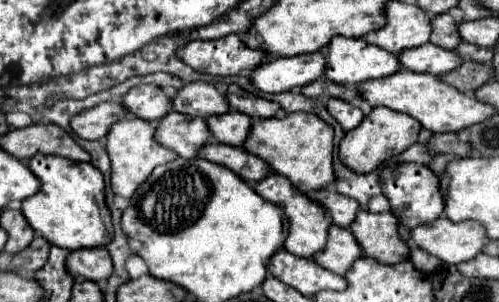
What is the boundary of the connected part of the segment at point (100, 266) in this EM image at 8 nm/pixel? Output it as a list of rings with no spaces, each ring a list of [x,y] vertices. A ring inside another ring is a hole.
[[[106,248],[74,250],[66,260],[66,268],[72,276],[84,276],[94,282],[102,282],[114,272],[114,264]]]

